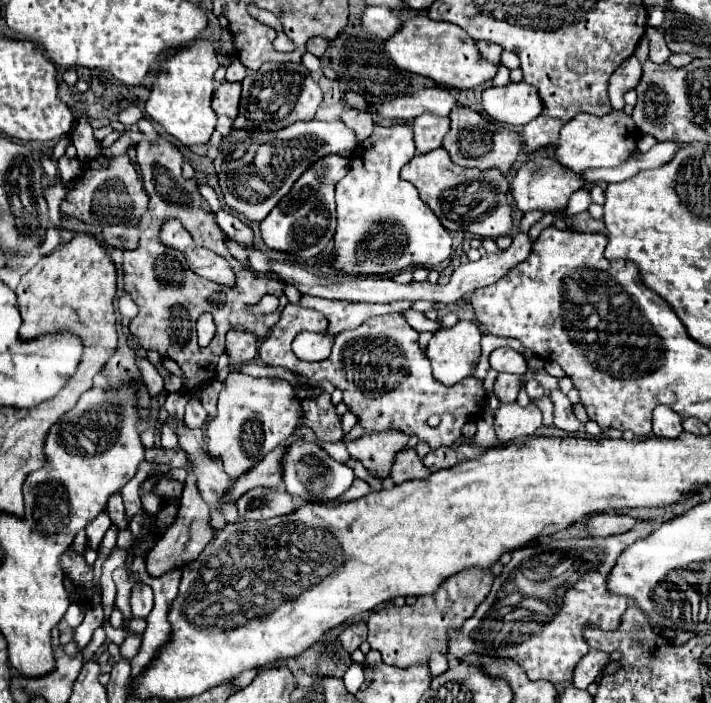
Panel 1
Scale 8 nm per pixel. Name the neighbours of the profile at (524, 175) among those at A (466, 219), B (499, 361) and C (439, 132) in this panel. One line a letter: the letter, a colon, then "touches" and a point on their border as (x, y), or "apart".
A: touches (509, 193)
B: apart
C: apart

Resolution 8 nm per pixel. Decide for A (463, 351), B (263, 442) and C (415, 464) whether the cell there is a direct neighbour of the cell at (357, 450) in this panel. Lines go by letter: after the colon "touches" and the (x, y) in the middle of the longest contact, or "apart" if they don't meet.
A: apart
B: apart
C: touches (395, 459)

